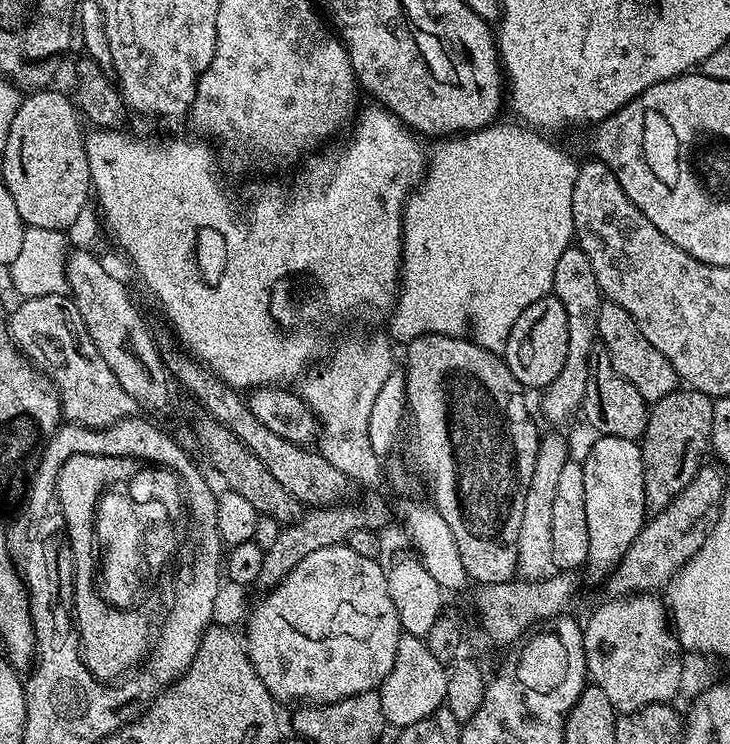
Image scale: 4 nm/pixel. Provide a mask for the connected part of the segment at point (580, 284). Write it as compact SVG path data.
M569 246L558 258L558 266L554 266L554 282L552 283L551 295L562 302L566 309L566 326L569 326L567 345L566 345L566 363L558 373L558 378L550 382L548 387L543 389L542 396L544 401L541 402L540 408L544 411L544 416L552 424L564 424L572 415L577 415L578 409L584 403L584 396L588 393L588 379L590 378L590 354L594 346L598 343L596 331L598 330L598 310L602 303L602 293L598 286L598 278L594 274L594 266L590 266L590 258L578 246Z

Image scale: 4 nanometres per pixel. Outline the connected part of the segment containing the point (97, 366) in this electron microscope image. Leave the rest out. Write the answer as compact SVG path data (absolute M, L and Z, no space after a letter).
M71 295L30 296L19 302L21 304L10 312L12 339L20 351L52 379L60 396L60 411L65 421L102 429L128 416L137 415L138 402L122 388L118 378L110 374L110 366L106 366L106 358L98 354L94 338L90 338L88 332L81 331L80 348L76 345L72 327L77 327L80 315Z

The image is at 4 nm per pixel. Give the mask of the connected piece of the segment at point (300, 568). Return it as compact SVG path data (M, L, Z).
M347 543L326 546L326 550L314 550L314 554L306 554L306 558L302 558L302 562L298 562L298 566L294 566L294 570L290 570L290 574L286 574L286 578L282 578L280 584L275 584L263 593L264 597L257 602L256 609L254 607L251 609L246 620L246 627L248 626L246 647L252 665L256 667L257 674L273 698L280 702L298 700L296 702L323 705L336 703L340 699L350 698L351 695L362 694L364 691L379 689L383 680L390 674L391 667L394 666L402 633L398 610L391 601L390 591L387 589L388 574L385 565L382 566L380 563L379 559L371 560L362 558L362 554L354 554L354 550L350 550Z

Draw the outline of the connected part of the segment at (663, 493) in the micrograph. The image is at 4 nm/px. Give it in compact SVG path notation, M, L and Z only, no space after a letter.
M677 387L666 398L655 401L648 414L648 425L639 441L644 467L646 486L646 506L648 512L655 514L666 510L686 486L698 474L709 455L712 442L712 423L714 422L713 397L699 392L697 388Z

